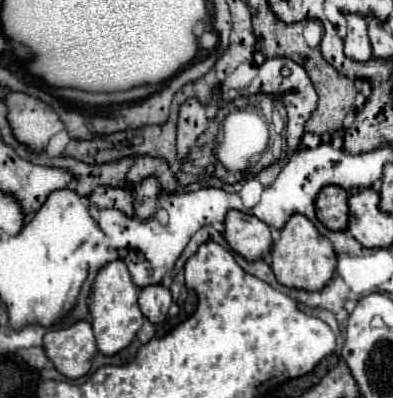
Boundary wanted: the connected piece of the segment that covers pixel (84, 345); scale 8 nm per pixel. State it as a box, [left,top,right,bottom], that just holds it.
[44,320,98,378]

